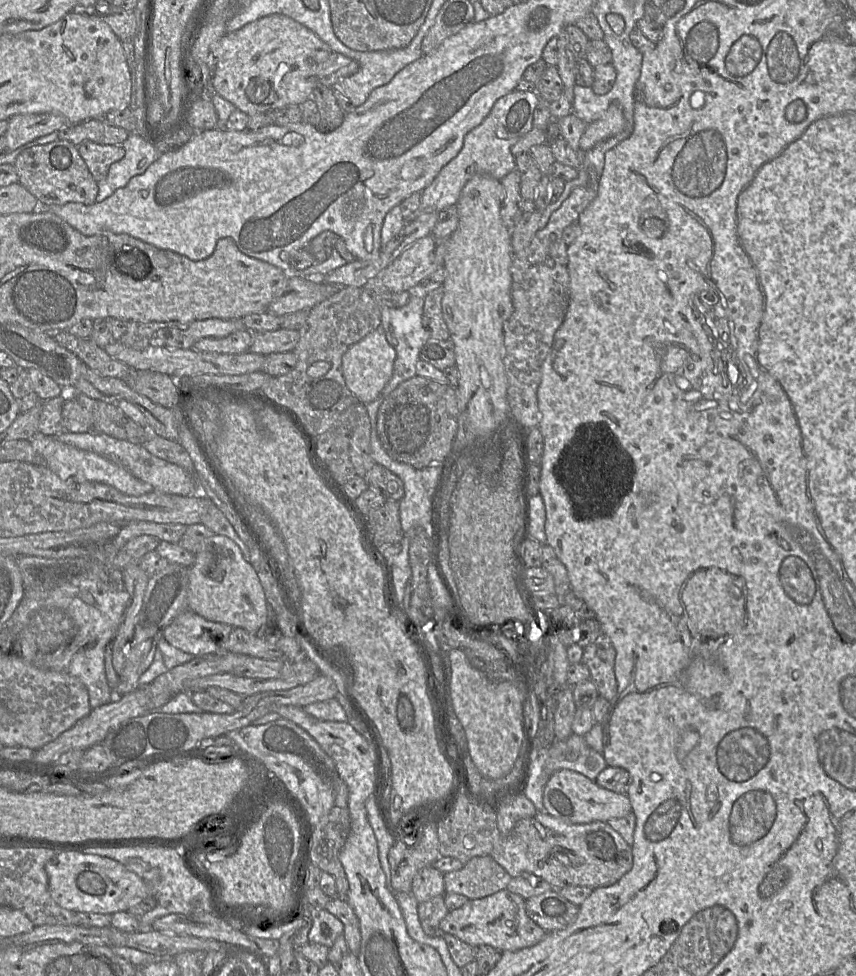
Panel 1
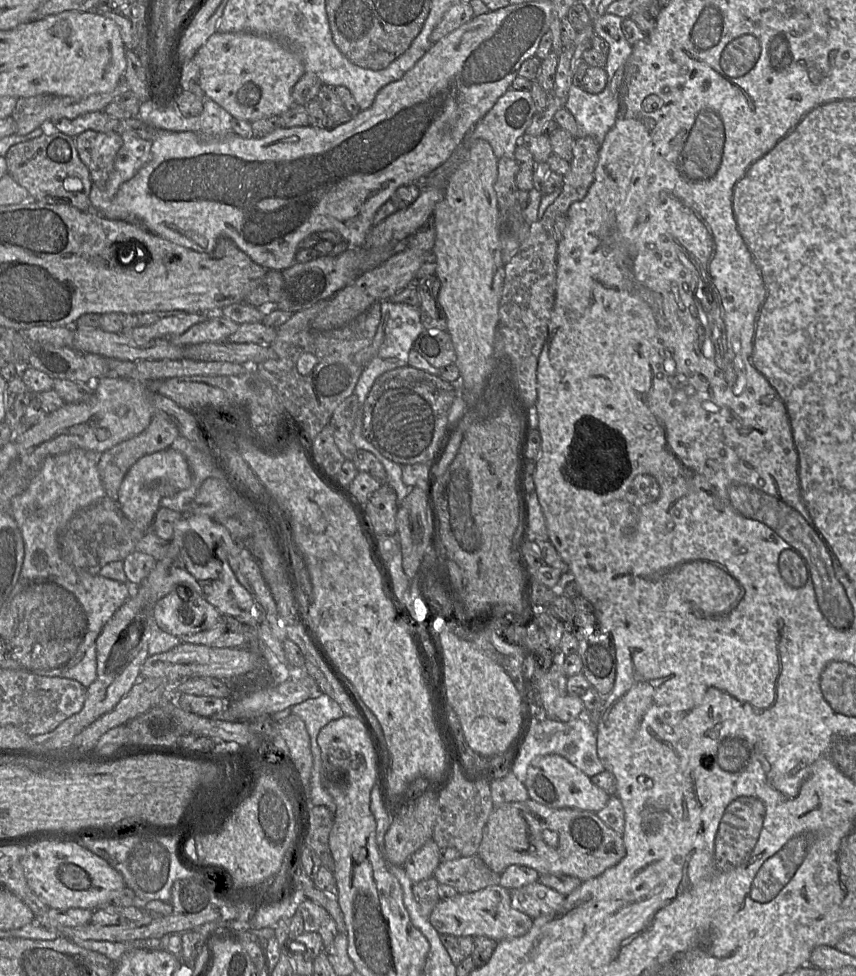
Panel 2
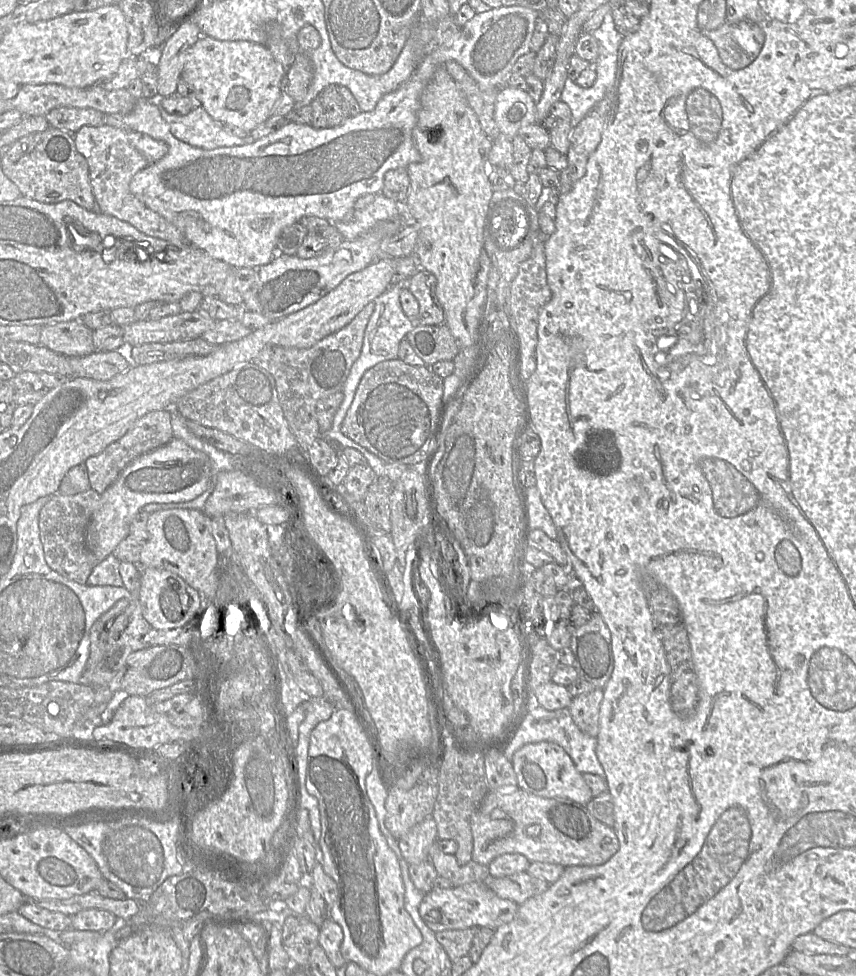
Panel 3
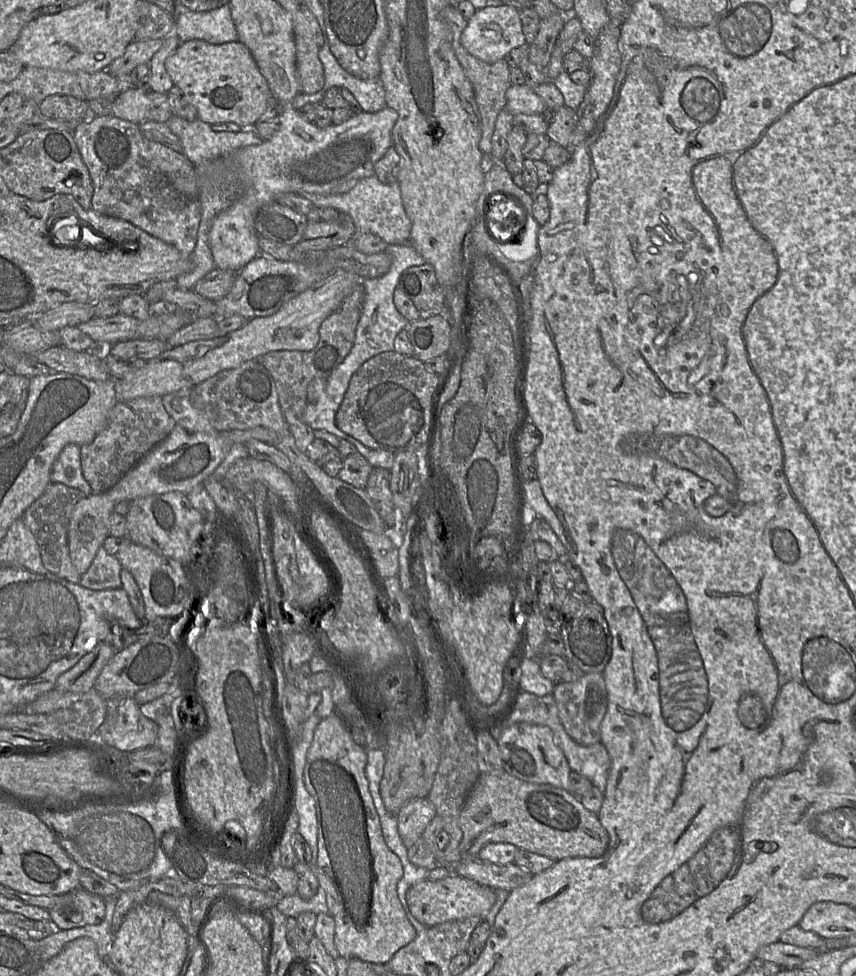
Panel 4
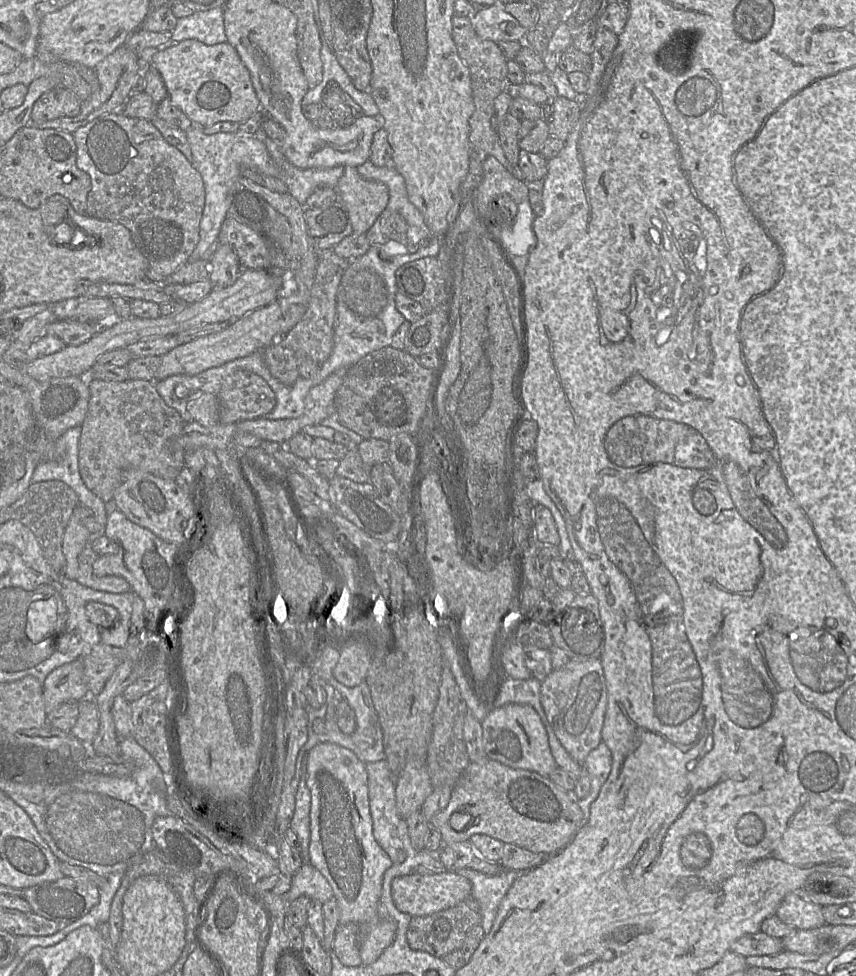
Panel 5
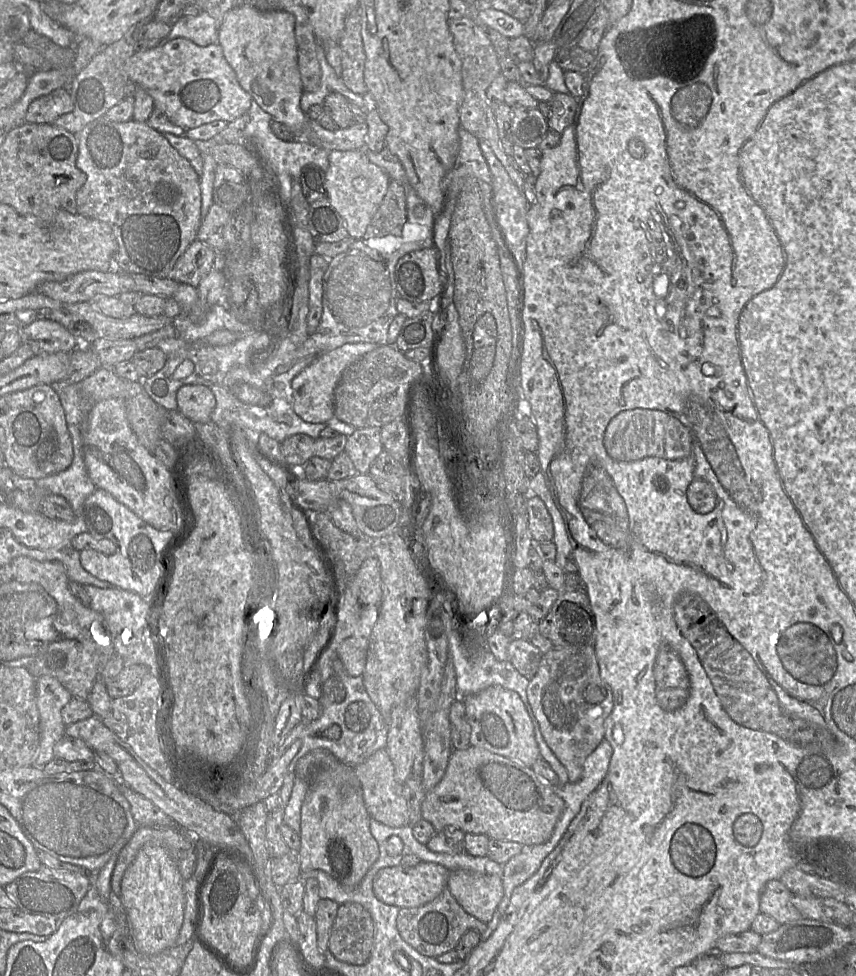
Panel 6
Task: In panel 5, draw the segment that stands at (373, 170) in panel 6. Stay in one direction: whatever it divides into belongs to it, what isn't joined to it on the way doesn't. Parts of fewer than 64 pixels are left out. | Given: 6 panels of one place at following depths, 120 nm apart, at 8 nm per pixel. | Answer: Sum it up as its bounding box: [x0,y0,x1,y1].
[335,166,389,234]

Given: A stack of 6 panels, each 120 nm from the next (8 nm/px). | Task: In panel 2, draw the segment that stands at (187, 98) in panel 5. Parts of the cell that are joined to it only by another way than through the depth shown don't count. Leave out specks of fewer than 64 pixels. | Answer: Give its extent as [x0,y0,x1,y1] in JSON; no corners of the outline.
[192,32,305,122]

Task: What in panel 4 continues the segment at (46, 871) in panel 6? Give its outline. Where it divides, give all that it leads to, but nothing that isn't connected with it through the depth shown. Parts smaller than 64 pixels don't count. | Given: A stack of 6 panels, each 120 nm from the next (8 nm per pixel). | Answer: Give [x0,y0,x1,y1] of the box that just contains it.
[48,888,105,930]

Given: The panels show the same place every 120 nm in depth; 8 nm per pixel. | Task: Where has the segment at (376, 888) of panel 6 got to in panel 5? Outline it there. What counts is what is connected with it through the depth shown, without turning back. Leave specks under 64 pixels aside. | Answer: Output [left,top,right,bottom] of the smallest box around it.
[391,871,471,917]

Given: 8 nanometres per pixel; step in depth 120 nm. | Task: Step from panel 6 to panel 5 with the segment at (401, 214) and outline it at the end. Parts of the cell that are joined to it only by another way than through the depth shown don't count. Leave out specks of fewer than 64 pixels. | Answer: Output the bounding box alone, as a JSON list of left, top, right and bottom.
[365,209,418,253]

